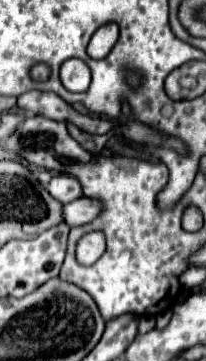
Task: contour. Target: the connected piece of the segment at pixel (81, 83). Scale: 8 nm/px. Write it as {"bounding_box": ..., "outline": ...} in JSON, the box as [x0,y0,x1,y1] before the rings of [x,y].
{"bounding_box":[60,59,90,93],"outline":[[[68,59],[60,67],[60,81],[66,89],[73,93],[87,91],[90,85],[88,65],[80,59]]]}

